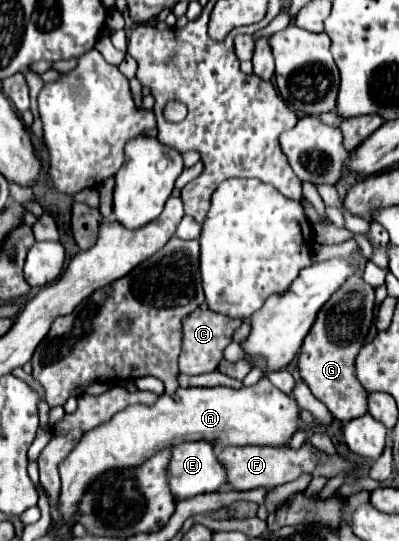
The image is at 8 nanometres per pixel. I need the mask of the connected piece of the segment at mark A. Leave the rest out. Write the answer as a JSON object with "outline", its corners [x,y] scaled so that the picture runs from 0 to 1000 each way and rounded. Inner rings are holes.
{"outline":[[[669,697],[634,715],[474,715],[434,730],[409,726],[388,749],[323,749],[288,763],[258,786],[203,808],[193,826],[148,860],[158,948],[178,948],[208,915],[208,904],[258,871],[343,863],[383,845],[398,830],[439,826],[464,815],[529,811],[549,826],[564,823],[714,823],[744,797],[749,749],[734,734],[704,726]]]}

